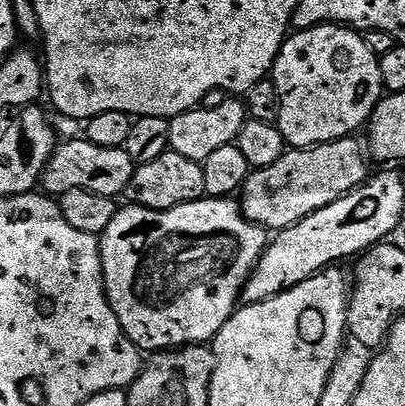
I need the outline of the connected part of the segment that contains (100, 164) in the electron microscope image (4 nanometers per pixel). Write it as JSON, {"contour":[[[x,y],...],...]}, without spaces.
{"contour":[[[79,139],[70,141],[67,145],[59,144],[55,148],[46,170],[42,172],[40,185],[50,195],[61,195],[73,189],[83,189],[92,191],[96,195],[118,199],[125,194],[135,168],[136,164],[126,154],[125,148],[96,147],[96,143]]]}

